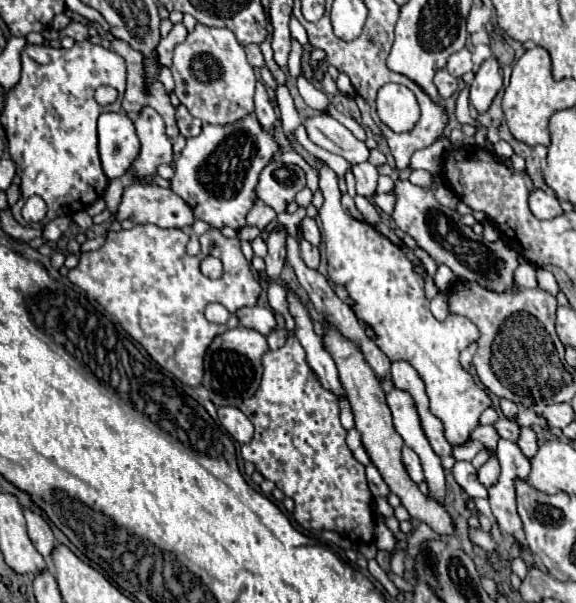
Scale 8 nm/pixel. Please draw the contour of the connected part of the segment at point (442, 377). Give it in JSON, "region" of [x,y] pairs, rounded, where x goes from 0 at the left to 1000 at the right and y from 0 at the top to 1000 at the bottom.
{"region":[[[561,275],[557,289],[554,289],[554,312],[561,315],[564,335],[554,345],[554,368],[557,368],[557,391],[561,391],[561,401],[564,401],[564,415],[568,415],[568,431],[571,431],[571,464],[582,474],[595,474],[602,481],[606,494],[613,498],[616,524],[648,544],[651,570],[672,587],[672,594],[679,600],[703,597],[724,614],[727,627],[738,637],[745,667],[748,667],[745,677],[769,700],[773,730],[783,740],[800,740],[814,730],[818,716],[832,706],[835,683],[852,673],[849,653],[835,640],[825,637],[825,627],[797,600],[797,587],[821,564],[832,561],[832,547],[807,524],[780,521],[769,534],[762,534],[748,521],[745,498],[734,484],[734,464],[731,464],[727,451],[720,448],[720,438],[703,425],[703,418],[689,405],[682,405],[665,388],[658,388],[651,381],[651,375],[644,375],[637,368],[623,368],[613,358],[606,358],[602,352],[595,352],[592,318],[589,318],[585,302],[589,299],[585,299],[582,285],[571,275]]]}

